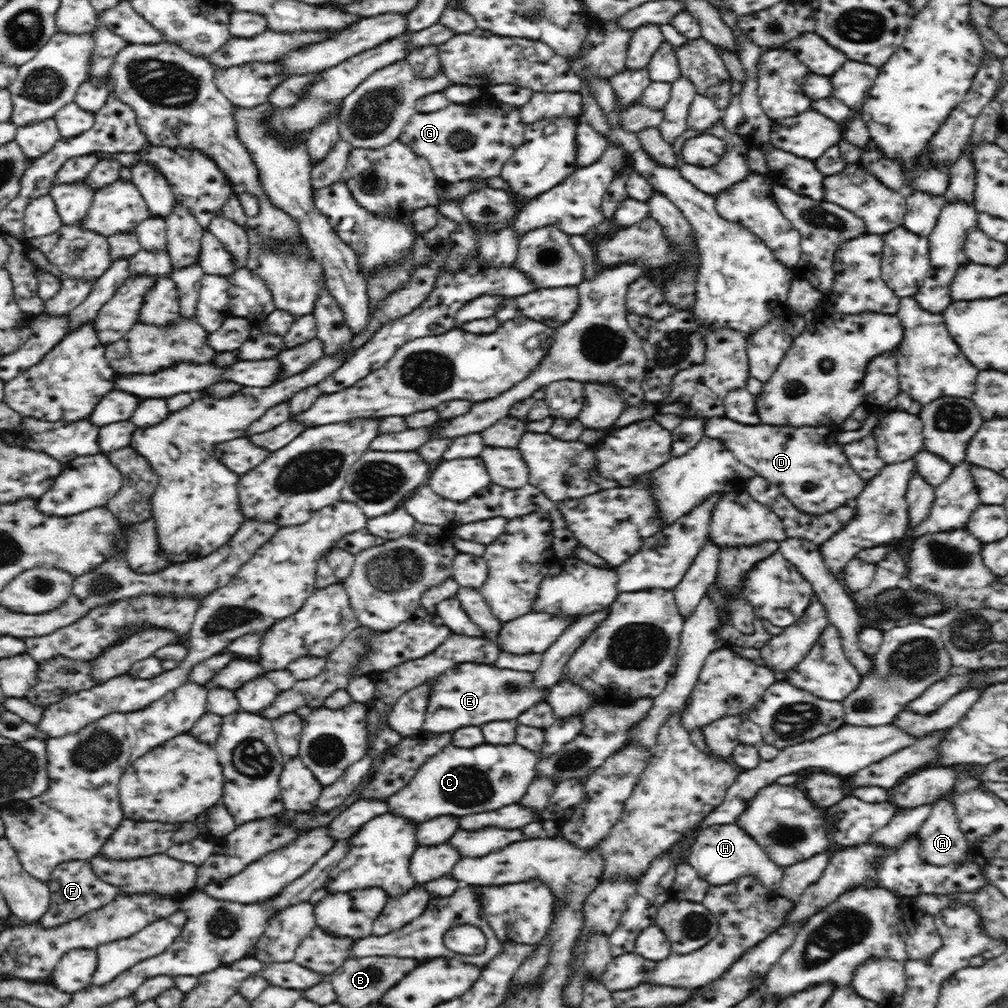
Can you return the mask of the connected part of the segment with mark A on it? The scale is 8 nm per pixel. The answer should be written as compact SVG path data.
M938 798L933 803L932 814L926 824L920 827L920 855L933 866L948 866L948 864L964 864L970 860L967 852L968 841L962 830L959 830L955 807L948 799Z

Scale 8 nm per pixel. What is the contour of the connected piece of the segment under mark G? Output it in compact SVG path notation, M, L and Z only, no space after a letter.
M484 92L475 102L475 109L470 103L450 103L446 108L436 112L418 113L414 111L397 139L410 146L412 152L428 160L439 180L453 183L473 177L499 176L502 165L508 162L514 151L523 143L525 128L526 124L520 118L519 107L504 104Z

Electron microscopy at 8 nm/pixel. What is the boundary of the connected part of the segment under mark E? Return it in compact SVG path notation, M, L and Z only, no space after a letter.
M473 662L452 666L436 678L430 688L423 731L450 733L462 727L480 727L484 722L517 720L528 708L547 698L548 690L534 683L534 673L478 665Z

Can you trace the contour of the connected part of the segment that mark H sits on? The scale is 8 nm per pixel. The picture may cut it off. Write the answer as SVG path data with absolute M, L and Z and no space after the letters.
M736 823L718 825L700 831L690 848L687 864L698 871L700 878L708 881L711 886L720 886L734 882L740 876L757 878L768 890L780 886L785 868L770 861L768 853Z

